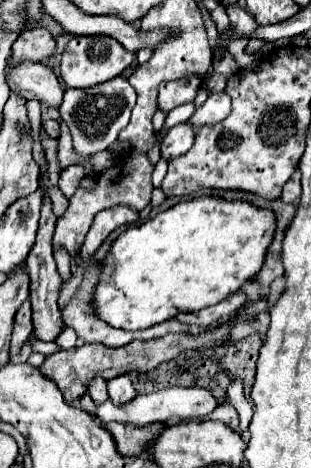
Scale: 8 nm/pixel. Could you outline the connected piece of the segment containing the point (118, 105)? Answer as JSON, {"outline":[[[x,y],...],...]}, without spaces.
{"outline":[[[124,76],[112,78],[108,82],[84,90],[68,88],[64,94],[64,106],[60,114],[70,126],[74,150],[78,154],[96,154],[112,146],[112,142],[118,138],[118,132],[128,124],[134,104],[136,104],[136,90],[130,86],[128,78]]]}

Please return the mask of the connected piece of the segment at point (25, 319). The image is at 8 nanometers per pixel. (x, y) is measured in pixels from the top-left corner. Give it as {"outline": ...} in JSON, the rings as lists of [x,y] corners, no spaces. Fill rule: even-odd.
{"outline":[[[26,300],[20,310],[16,312],[14,318],[14,332],[12,332],[12,342],[10,342],[10,356],[20,354],[22,346],[26,344],[28,336],[32,334],[32,312],[30,312],[30,300]]]}

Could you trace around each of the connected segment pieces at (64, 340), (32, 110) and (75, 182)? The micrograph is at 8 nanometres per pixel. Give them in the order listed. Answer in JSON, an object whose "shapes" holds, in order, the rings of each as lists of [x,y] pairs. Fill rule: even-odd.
{"shapes":[[[[64,325],[61,333],[56,339],[56,343],[58,346],[60,346],[61,350],[69,350],[76,347],[77,339],[78,337],[75,331],[72,328]]],[[[38,100],[28,102],[28,116],[30,116],[30,122],[32,122],[32,130],[38,138],[38,132],[40,132],[40,102]]],[[[68,166],[66,170],[62,170],[60,174],[60,190],[62,194],[70,200],[76,192],[76,188],[80,186],[80,180],[84,178],[84,168],[82,166]]]]}

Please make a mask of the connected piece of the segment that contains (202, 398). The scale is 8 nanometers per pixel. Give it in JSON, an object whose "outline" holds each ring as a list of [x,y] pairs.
{"outline":[[[174,386],[174,388],[166,388],[166,390],[158,390],[146,396],[136,396],[130,402],[116,406],[112,400],[106,400],[102,404],[98,404],[96,410],[96,418],[102,424],[108,422],[124,422],[124,424],[134,424],[134,426],[144,426],[144,424],[152,424],[152,422],[178,422],[178,420],[194,420],[194,418],[204,418],[208,416],[214,408],[216,408],[216,400],[214,396],[206,390],[206,388],[182,388],[182,386]]]}

